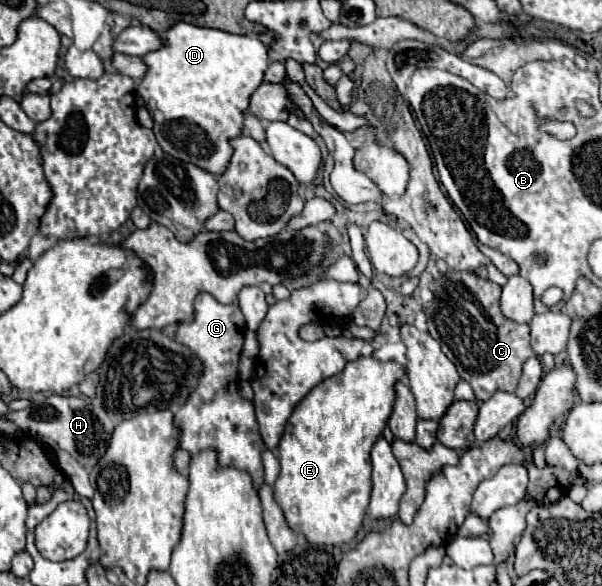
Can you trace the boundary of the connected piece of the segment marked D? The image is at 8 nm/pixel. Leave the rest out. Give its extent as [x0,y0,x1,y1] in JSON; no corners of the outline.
[136,21,268,175]

